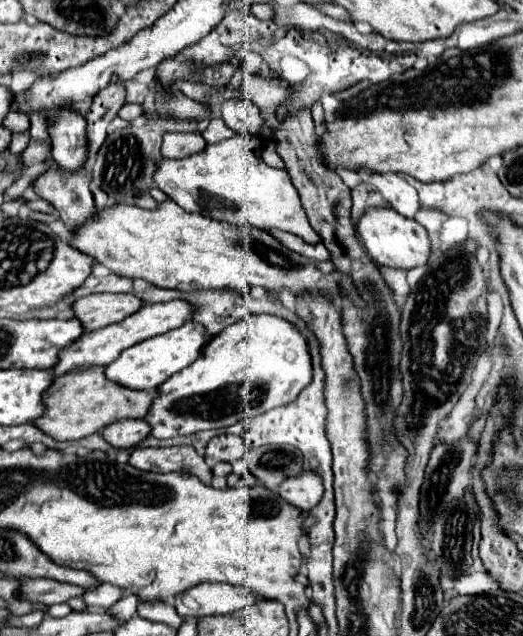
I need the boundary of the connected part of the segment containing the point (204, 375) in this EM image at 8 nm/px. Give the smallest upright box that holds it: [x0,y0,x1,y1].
[145,314,313,438]

